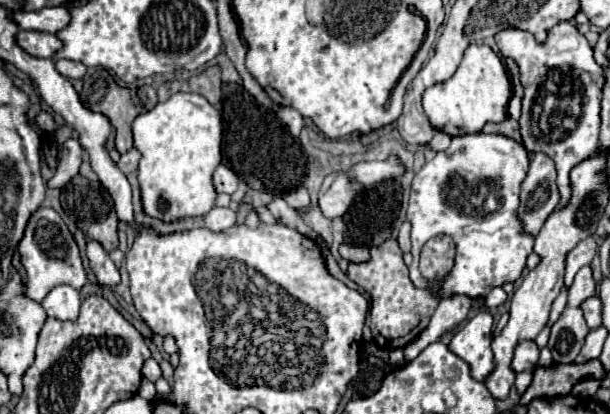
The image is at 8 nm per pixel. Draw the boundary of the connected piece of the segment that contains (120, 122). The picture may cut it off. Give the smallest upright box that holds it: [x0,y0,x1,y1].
[79,67,139,153]

